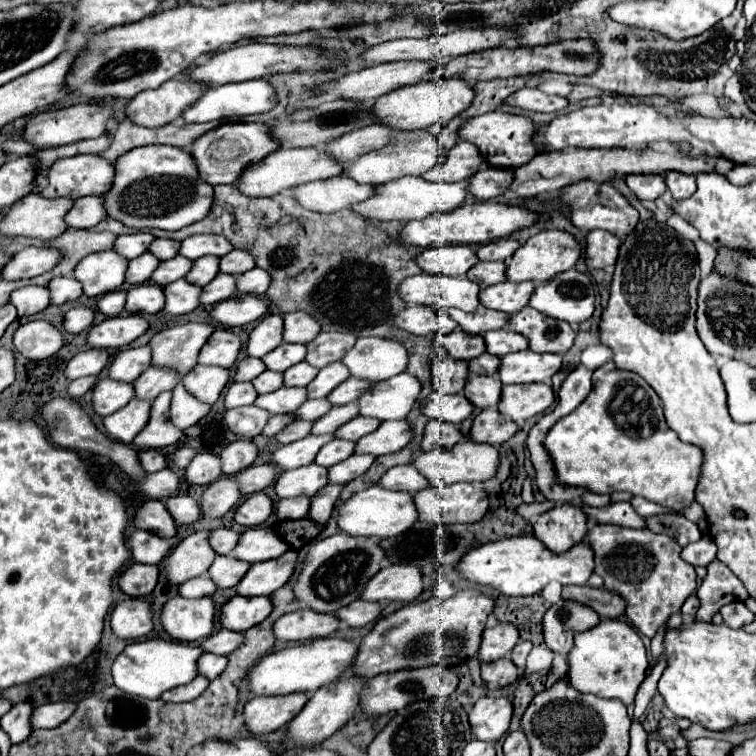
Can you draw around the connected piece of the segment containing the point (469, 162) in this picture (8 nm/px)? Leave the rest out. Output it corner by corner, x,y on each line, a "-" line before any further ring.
461,141
453,149
447,151
445,163
441,163
425,173
425,179
429,179
429,181
439,179
439,181
449,181
449,183
467,181
479,171
483,161
485,159
481,157
481,153
477,153
477,147
473,143

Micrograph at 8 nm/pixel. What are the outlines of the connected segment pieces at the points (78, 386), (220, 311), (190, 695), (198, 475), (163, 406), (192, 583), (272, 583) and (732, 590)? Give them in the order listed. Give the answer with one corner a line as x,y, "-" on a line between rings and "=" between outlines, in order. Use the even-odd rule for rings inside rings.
81,377
81,379
71,381
71,383
69,383
69,387
67,387
67,391
69,391
69,395
71,395
71,397
79,399
83,393
87,393
89,389
93,389
93,385
95,385
95,383
97,383
97,377
=
241,295
217,303
217,307
211,311
211,317
213,321
225,327
241,327
259,321
267,313
267,309
269,303
265,299
253,295
=
197,675
195,681
191,681
191,683
187,683
187,685
181,685
181,687
177,687
177,689
171,689
171,691
163,693
161,699
163,699
163,701
173,701
173,703
193,701
195,697
199,697
199,695
205,691
205,685
209,685
209,679
=
197,453
185,469
185,475
191,483
209,485
221,477
221,457
213,453
=
169,391
161,393
153,401
151,419
149,419
147,427
135,437
133,445
137,445
139,449
157,449
157,447
173,445
183,437
183,431
179,431
169,419
169,403
171,403
=
207,575
189,579
185,583
179,585
179,595
195,599
195,597
211,597
217,591
217,585
213,585
213,581
209,581
=
289,549
281,557
273,561
255,563
247,575
237,583
237,593
243,597
257,597
257,595
273,595
281,585
285,585
297,565
297,551
=
717,558
707,566
707,575
696,590
696,595
701,605
695,615
695,621
711,621
711,617
725,603
745,601
749,597
741,581

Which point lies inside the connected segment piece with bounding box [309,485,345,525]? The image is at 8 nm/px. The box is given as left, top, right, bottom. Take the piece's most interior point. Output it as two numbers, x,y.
322,504

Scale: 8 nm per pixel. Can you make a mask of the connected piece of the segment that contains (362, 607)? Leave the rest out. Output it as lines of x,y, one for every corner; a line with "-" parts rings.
353,601
353,605
347,605
345,609
339,609
335,615
347,623
349,627
365,627
373,621
379,619
381,615
381,603
375,603
375,601

